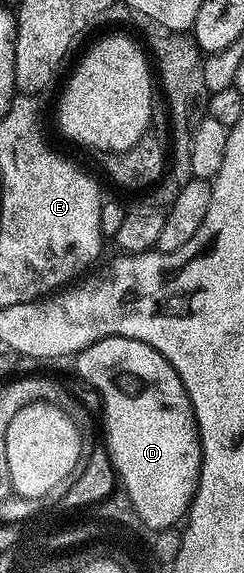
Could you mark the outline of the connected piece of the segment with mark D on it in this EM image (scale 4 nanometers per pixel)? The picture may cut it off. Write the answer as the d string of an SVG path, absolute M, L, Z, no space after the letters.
M131 338L100 340L79 352L73 362L79 376L92 389L98 390L102 397L102 410L106 413L104 446L110 452L110 458L114 461L114 473L120 479L121 489L130 497L138 520L150 532L177 527L187 517L190 503L198 493L202 445L194 409L176 368L172 368L172 364L168 364L168 360L164 360L156 348Z

